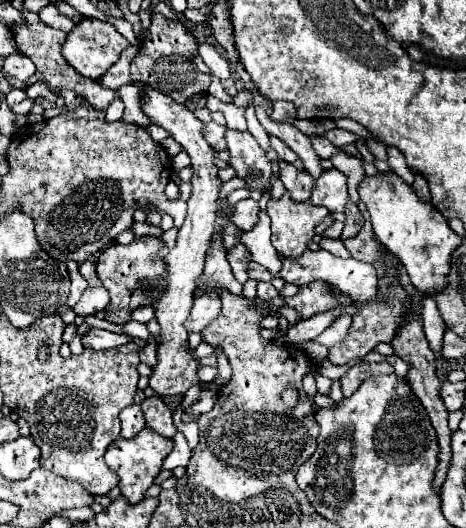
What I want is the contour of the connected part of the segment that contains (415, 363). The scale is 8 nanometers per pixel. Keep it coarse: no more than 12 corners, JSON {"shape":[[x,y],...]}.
{"shape":[[418,316],[406,320],[390,346],[410,364],[406,384],[418,396],[438,434],[434,488],[450,464],[448,410],[442,404],[436,360]]}

